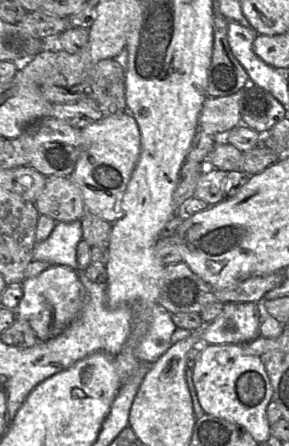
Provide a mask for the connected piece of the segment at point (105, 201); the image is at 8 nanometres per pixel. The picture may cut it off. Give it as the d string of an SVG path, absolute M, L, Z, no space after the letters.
M127 111L105 116L81 129L84 150L70 179L82 193L86 210L115 222L122 216L121 202L141 152L141 133L135 118Z

